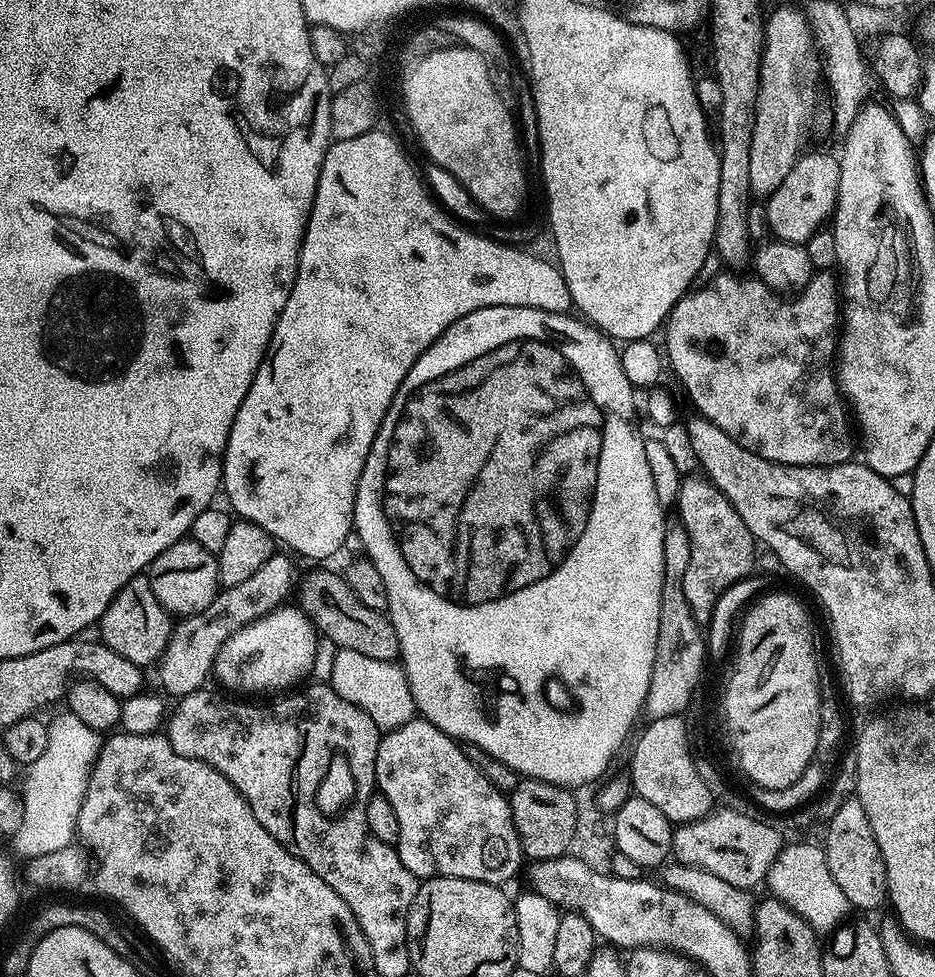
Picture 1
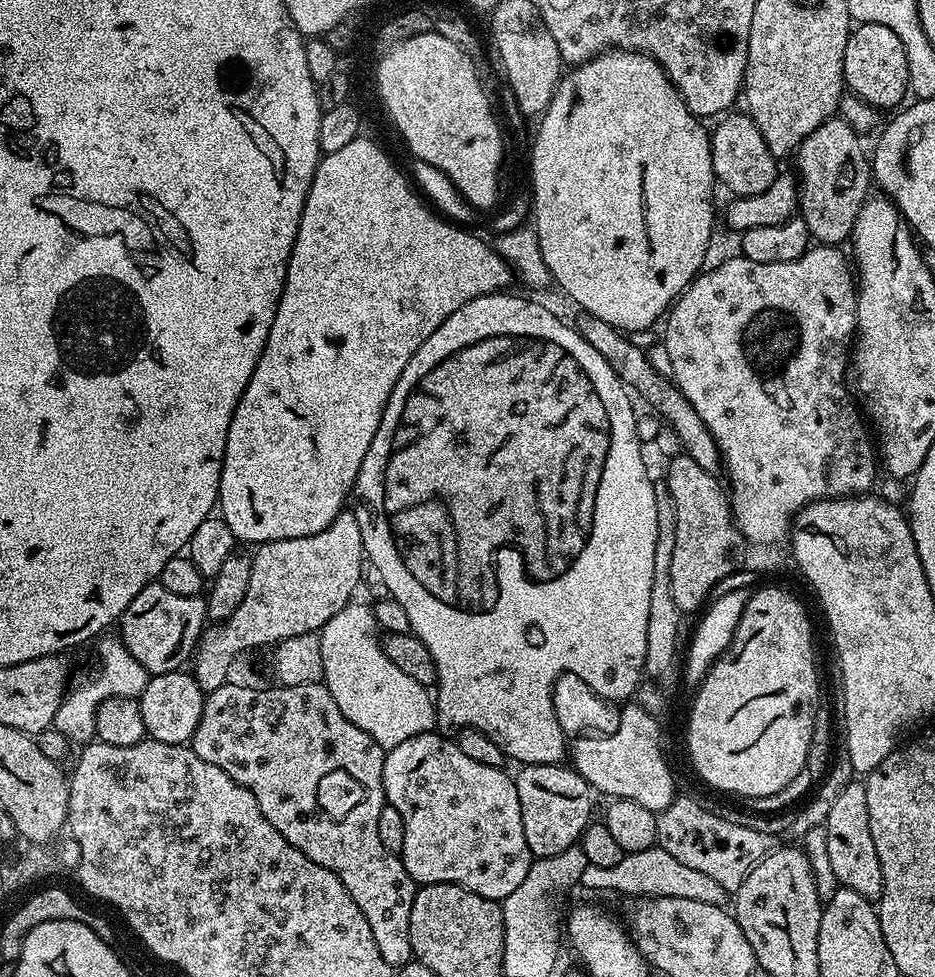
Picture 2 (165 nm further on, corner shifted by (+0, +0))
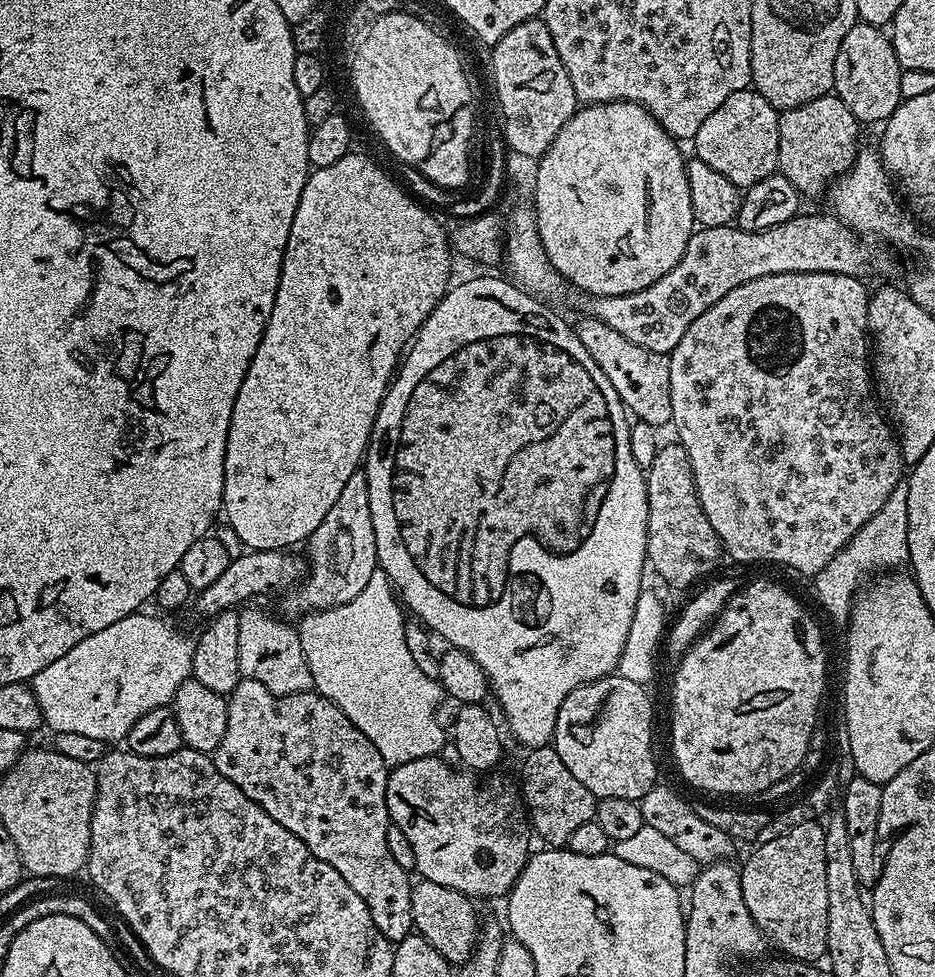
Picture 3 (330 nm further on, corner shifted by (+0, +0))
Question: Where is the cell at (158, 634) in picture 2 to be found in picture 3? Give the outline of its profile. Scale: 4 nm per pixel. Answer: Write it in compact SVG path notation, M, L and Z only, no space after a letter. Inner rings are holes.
M251 550L243 553L245 556L229 559L228 569L223 572L211 586L199 589L200 608L205 612L205 617L212 617L217 612L226 612L235 609L236 604L244 604L255 596L264 596L267 592L280 592L284 594L289 591L301 579L302 571L305 569L305 561L299 560L288 550L277 550L275 552L254 552Z

